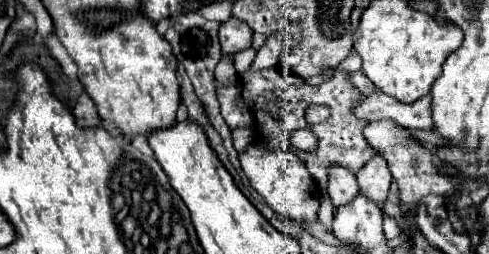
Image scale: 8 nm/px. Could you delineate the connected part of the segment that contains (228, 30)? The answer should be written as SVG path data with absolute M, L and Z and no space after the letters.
M230 17L220 25L222 53L238 53L250 47L250 39L252 39L252 29L236 17Z

